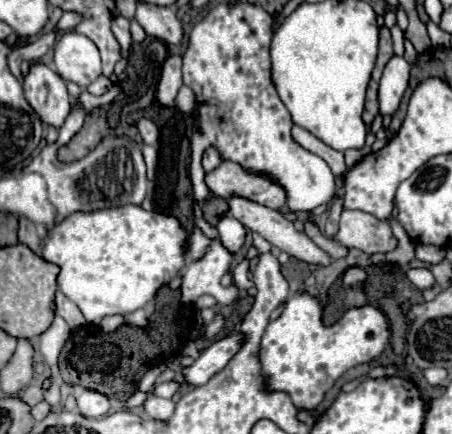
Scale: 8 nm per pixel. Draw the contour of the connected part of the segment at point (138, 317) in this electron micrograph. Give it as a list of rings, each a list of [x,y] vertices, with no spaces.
[[[135,310],[135,312],[127,314],[125,320],[127,320],[131,326],[137,326],[137,328],[147,328],[147,326],[149,326],[149,318],[147,318],[145,310]]]

